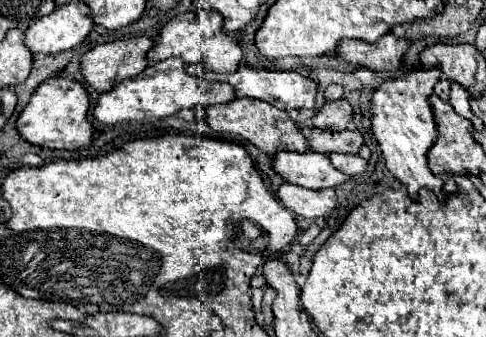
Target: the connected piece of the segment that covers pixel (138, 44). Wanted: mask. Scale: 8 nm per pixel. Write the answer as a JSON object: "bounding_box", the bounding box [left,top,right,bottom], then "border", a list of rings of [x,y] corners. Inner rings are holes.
{"bounding_box":[81,38,153,92],"border":[[[127,38],[127,40],[115,40],[109,44],[101,44],[95,46],[93,50],[89,50],[83,60],[81,60],[81,72],[85,76],[85,80],[99,92],[107,92],[113,90],[121,80],[131,78],[135,74],[141,74],[147,68],[147,52],[149,48],[153,48],[153,40],[151,38]]]}

